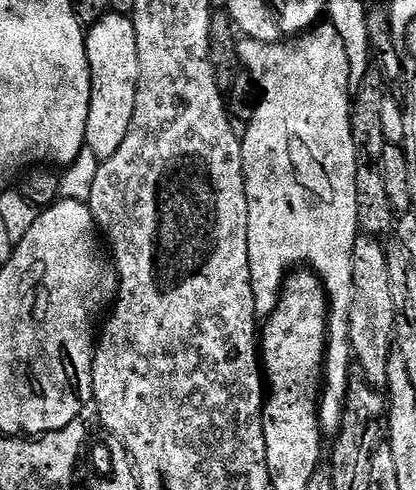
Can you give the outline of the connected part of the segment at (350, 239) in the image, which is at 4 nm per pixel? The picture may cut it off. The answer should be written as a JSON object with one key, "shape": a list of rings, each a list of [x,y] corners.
{"shape":[[[319,23],[293,39],[279,41],[277,45],[239,40],[238,59],[260,94],[247,134],[241,141],[244,191],[248,195],[248,267],[252,275],[256,316],[259,319],[270,316],[282,285],[295,267],[309,267],[321,279],[330,303],[330,319],[318,420],[322,422],[323,434],[334,435],[342,428],[352,380],[350,316],[352,299],[356,299],[352,255],[356,239],[360,236],[356,215],[356,143],[352,139],[350,122],[352,82],[348,51],[344,51],[344,39],[340,39],[340,31],[336,31],[336,27]]]}

